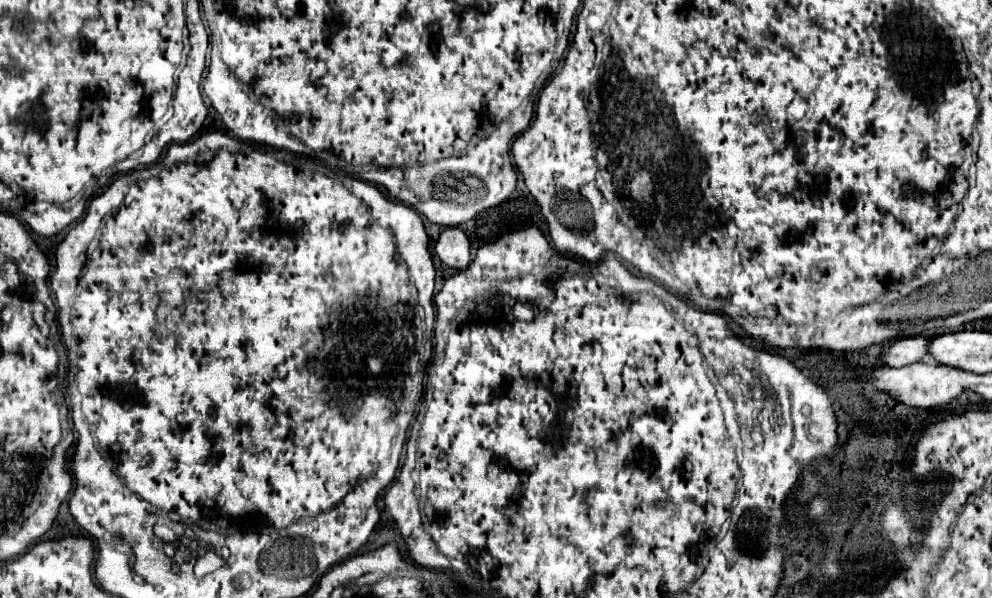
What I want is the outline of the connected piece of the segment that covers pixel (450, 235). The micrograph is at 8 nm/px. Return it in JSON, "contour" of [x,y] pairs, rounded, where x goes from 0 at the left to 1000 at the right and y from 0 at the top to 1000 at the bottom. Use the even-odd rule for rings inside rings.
{"contour":[[[462,381],[446,385],[438,408],[438,418],[444,428],[444,435],[454,448],[466,452],[474,441],[474,405],[470,391]]]}

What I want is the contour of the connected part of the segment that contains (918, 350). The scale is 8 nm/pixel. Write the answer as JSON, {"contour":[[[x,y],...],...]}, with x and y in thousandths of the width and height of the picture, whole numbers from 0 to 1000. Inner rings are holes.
{"contour":[[[917,562],[917,565],[907,565],[903,569],[897,585],[891,592],[891,605],[895,612],[915,612],[915,609],[923,609],[929,605],[935,595],[935,572],[940,565],[933,562]]]}

